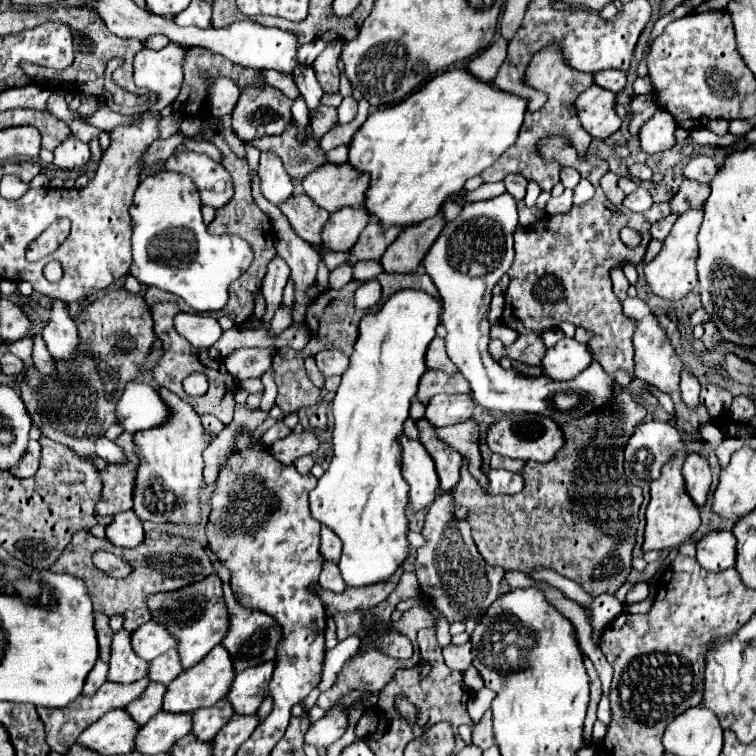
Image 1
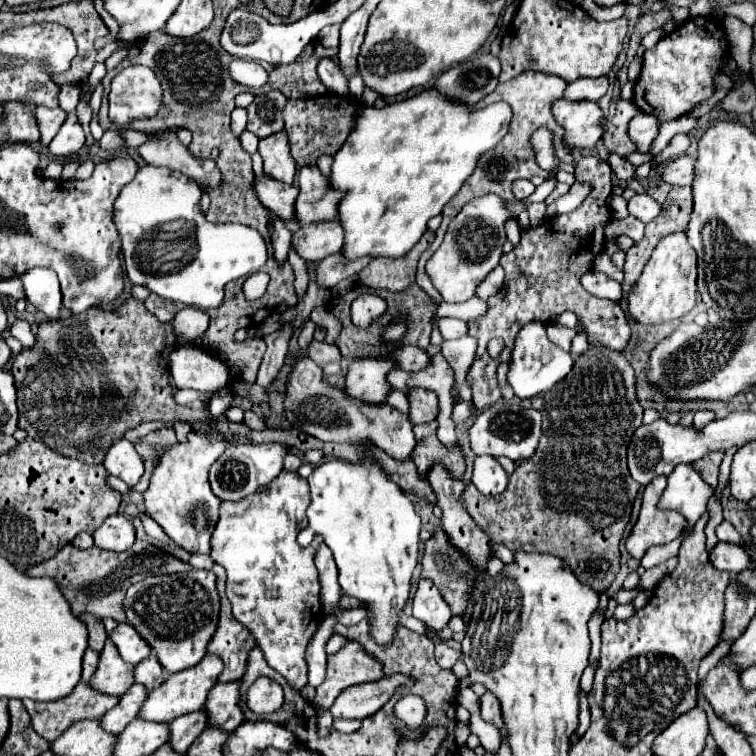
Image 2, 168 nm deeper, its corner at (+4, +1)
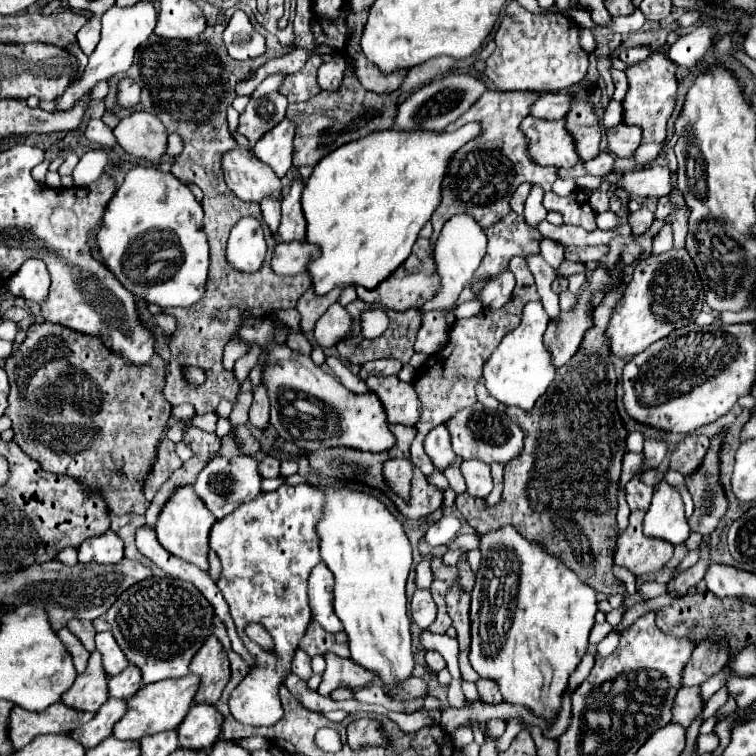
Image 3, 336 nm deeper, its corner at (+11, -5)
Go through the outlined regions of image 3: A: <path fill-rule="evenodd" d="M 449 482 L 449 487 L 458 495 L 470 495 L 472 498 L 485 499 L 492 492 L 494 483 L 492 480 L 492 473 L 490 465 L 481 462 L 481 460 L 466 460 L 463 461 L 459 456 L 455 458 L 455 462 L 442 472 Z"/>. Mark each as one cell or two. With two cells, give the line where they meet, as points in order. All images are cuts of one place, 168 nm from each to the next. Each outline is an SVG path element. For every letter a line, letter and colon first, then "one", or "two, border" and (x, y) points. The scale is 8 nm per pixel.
A: two, border (462, 460), (458, 469), (466, 484), (465, 493)

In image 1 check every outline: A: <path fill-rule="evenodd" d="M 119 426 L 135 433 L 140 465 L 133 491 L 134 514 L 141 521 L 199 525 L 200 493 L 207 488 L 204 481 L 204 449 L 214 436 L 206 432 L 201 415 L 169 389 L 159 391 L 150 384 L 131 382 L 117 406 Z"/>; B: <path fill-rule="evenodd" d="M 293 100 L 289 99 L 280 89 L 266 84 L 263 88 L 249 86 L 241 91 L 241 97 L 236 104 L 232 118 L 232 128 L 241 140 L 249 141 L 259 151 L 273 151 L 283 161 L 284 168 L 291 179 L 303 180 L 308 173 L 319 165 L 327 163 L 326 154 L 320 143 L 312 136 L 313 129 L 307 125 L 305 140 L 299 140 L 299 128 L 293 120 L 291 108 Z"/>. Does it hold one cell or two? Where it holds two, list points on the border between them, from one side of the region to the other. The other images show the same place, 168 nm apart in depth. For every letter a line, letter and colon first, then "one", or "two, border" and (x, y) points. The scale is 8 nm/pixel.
A: two, border (159, 391), (159, 395), (169, 406), (171, 415), (160, 426), (139, 430), (135, 433)
B: two, border (292, 120), (278, 134), (263, 135), (249, 142)

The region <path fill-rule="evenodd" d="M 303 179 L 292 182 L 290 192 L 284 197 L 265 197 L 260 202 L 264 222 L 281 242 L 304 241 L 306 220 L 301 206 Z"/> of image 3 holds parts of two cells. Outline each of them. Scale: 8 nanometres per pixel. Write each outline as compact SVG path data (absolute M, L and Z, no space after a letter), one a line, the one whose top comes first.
M297 177L292 182L290 192L282 197L282 215L276 232L276 239L281 242L304 241L306 220L301 206L304 187L303 179Z
M265 197L260 202L264 222L268 225L273 235L276 235L282 215L282 197Z

